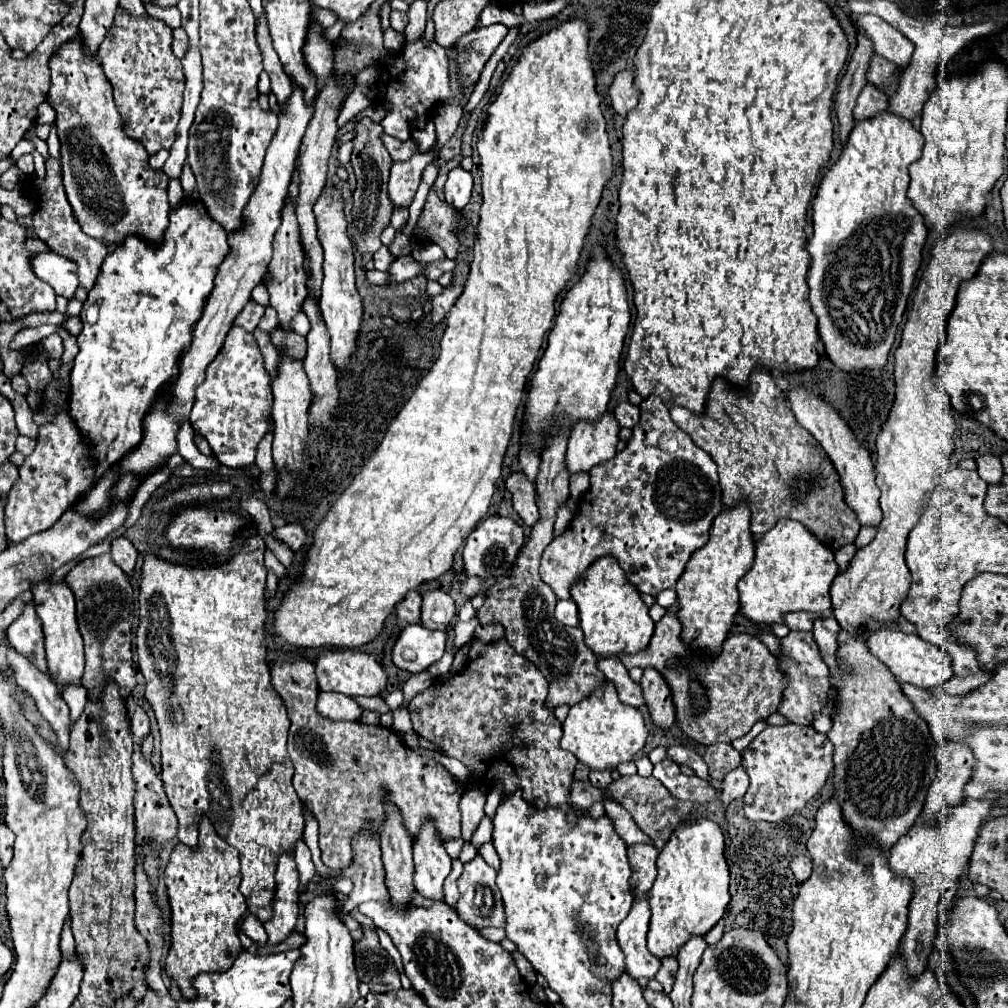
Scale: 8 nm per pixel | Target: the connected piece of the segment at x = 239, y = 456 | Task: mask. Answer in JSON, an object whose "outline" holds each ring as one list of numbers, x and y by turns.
{"outline":[[234,325,230,329,220,353,208,365,204,383,198,385,198,389,196,389,194,407,190,411,190,423,194,427,194,433,208,441,208,445,214,451,214,457,222,465,232,467,232,469,250,467,250,465,254,465,256,449,258,449,260,439,266,433,274,431,274,421,270,417,270,411,272,411,272,389,270,389,270,375,268,375,268,371,264,367,264,357,262,357,260,349,258,349,258,343,256,343,254,335,248,333,240,325]]}

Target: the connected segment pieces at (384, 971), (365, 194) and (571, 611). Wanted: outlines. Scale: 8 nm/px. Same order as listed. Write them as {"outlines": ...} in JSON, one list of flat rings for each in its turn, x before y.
{"outlines":[[[358,909,350,913,362,927,362,939,354,943,354,963,358,979,368,983,372,993,388,993,400,989,400,975,390,959,390,955,378,943,376,925,372,919,366,919]],[[362,119,356,123,356,137,354,151,352,151,352,169,356,175,356,189,354,189,354,209,352,209,352,237,354,245,360,253,376,253,380,249,380,233,390,225,390,215,394,211,394,205,388,197,388,175,392,167,390,155,386,155,386,149,380,141,382,127,378,123,372,123,370,119]],[[572,599,568,601,558,601,556,605,556,619,562,625,578,625,578,607]]]}

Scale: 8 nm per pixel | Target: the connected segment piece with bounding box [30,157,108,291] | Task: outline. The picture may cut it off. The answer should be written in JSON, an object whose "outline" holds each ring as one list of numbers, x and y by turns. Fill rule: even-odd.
{"outline":[[50,157,46,161,46,179,36,181,36,185,30,187,32,195,36,197,36,209,32,213,32,229,36,231,38,239,42,239,50,247,50,251,76,261,80,285,90,291,96,283,98,273,100,273,100,265,104,263,104,259,108,255,108,245,98,243,96,239,90,239,88,235,82,235,82,229,78,227,78,223,72,215,72,207,70,207,70,203,64,195,64,187,62,187,60,177,62,177,60,175,60,163]]}

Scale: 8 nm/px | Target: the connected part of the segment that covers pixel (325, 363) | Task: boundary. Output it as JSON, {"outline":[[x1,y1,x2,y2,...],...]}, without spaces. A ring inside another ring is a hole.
{"outline":[[312,293,306,295,304,305,302,305,302,311,308,315,310,325,312,325,310,333,306,335,306,339,308,339,308,355,304,359,306,375,308,375,310,385,312,385,312,391,314,391,314,403,310,407,310,419,318,427,318,431,322,431,326,427,326,423,330,423,330,411,334,411,334,403,338,401,336,369,334,369,334,363,330,359,330,335,326,331,324,319,322,319,322,313,320,313,320,307,318,307,318,299]]}

